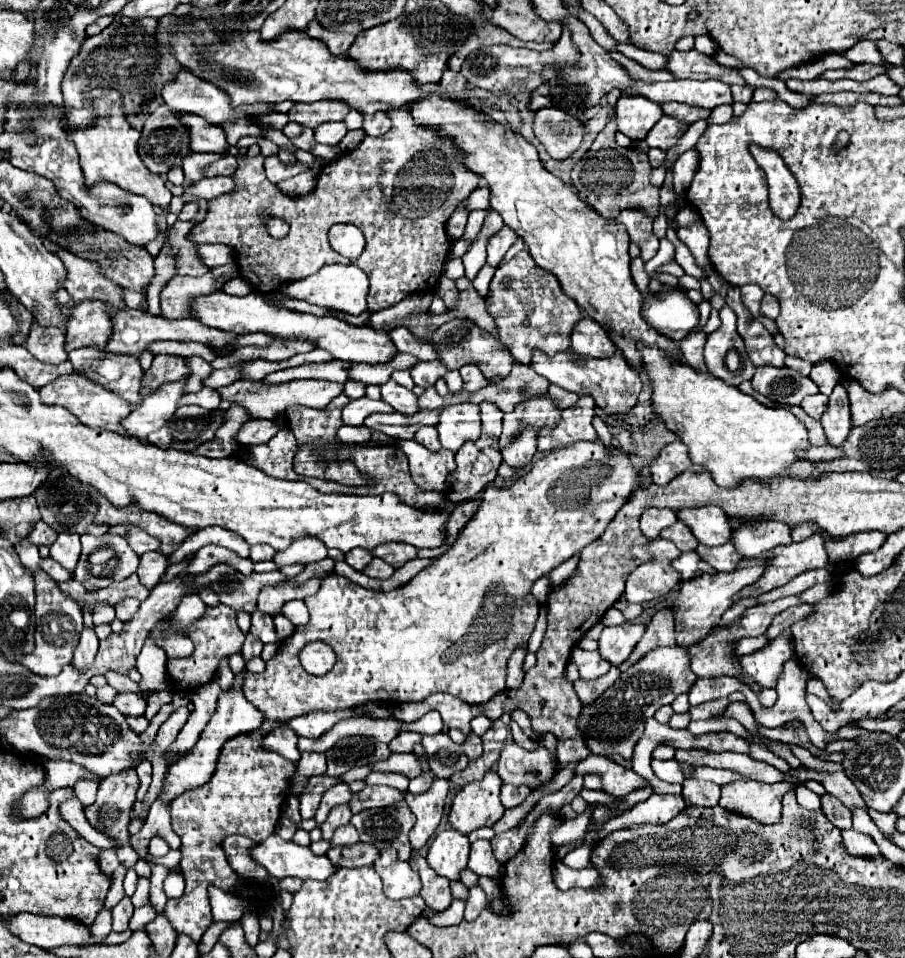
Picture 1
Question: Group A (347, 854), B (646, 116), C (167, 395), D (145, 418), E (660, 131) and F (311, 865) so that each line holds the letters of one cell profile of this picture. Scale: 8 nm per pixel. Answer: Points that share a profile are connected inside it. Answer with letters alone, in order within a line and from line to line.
A
B
C D
E
F

